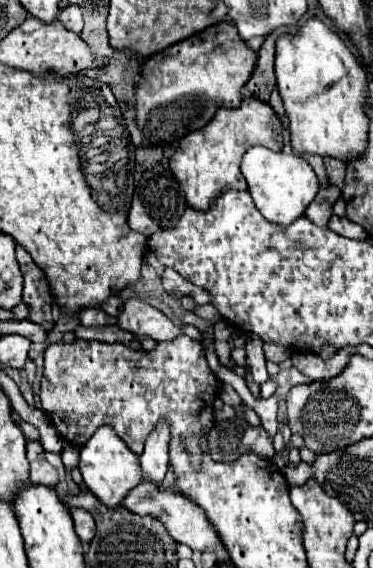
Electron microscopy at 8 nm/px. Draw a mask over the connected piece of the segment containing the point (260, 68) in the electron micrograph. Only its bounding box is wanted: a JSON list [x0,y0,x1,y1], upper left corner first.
[246,27,286,101]

